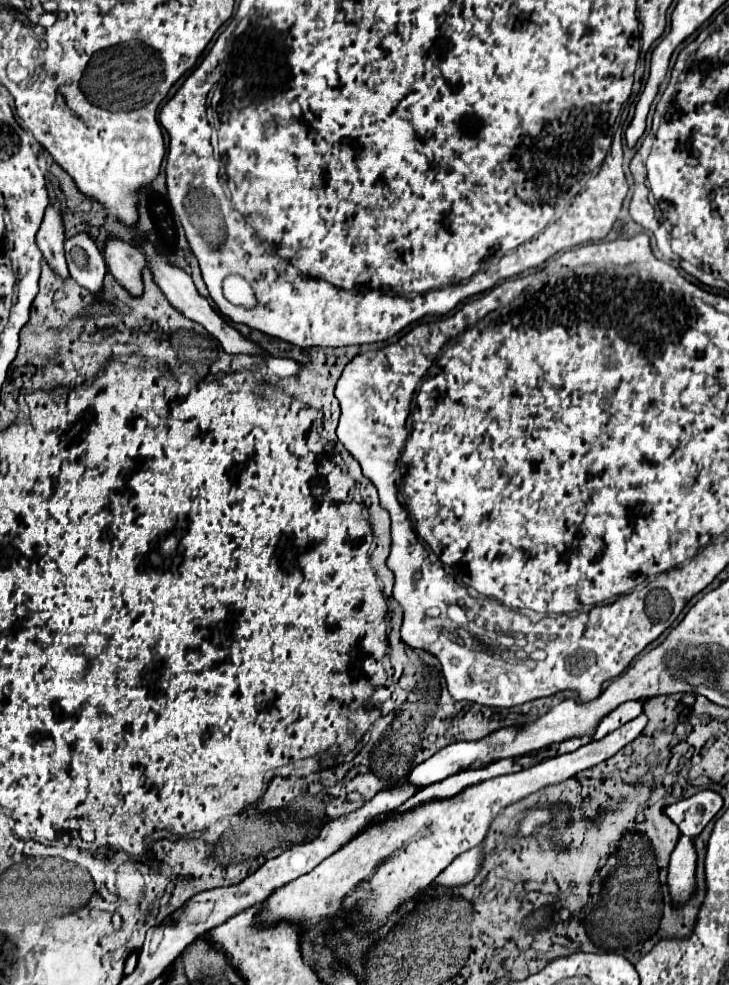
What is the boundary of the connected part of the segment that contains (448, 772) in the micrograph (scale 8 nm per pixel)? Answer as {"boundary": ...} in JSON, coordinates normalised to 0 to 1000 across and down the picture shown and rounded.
{"boundary":[[[697,737],[697,739],[689,739],[683,743],[675,743],[672,747],[661,749],[656,753],[615,755],[612,759],[598,763],[593,770],[573,776],[562,784],[560,796],[565,796],[571,800],[584,800],[595,794],[604,794],[604,792],[626,786],[626,782],[634,782],[634,780],[645,778],[647,774],[667,770],[678,761],[678,757],[702,753],[708,749],[708,745],[711,745],[711,739]]]}

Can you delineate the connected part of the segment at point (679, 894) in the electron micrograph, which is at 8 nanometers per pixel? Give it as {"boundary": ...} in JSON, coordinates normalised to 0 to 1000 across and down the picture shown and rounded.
{"boundary":[[[936,849],[922,865],[919,871],[919,908],[925,912],[925,918],[933,918],[944,914],[952,906],[952,883],[955,883],[955,865],[949,851]]]}

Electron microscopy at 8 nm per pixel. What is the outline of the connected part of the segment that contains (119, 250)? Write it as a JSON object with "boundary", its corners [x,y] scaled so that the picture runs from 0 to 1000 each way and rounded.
{"boundary":[[[151,242],[140,254],[151,278],[181,298],[195,298],[195,272],[200,272],[198,258],[167,242]]]}

